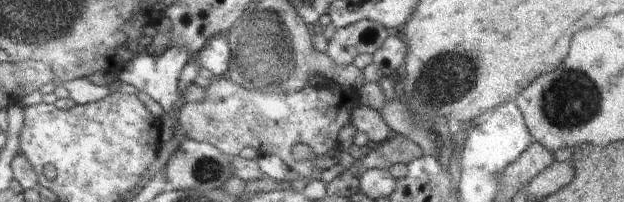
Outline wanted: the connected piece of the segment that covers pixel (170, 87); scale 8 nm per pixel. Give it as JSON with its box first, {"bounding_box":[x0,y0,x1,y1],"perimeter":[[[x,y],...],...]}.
{"bounding_box":[116,43,193,138],"perimeter":[[[178,43],[178,45],[176,45],[176,47],[169,47],[168,50],[163,54],[160,55],[159,57],[157,56],[153,56],[151,55],[151,52],[148,52],[146,55],[144,55],[144,53],[142,53],[142,55],[138,55],[138,57],[134,57],[134,59],[132,59],[132,61],[128,61],[128,63],[126,63],[126,65],[123,65],[123,67],[116,73],[116,77],[119,78],[121,81],[124,81],[124,83],[128,83],[128,85],[132,85],[132,87],[137,87],[140,92],[144,92],[147,95],[149,94],[150,97],[152,97],[152,99],[154,99],[154,101],[157,101],[162,108],[164,109],[164,111],[166,112],[167,115],[169,115],[171,118],[173,118],[173,131],[174,133],[172,133],[172,138],[182,135],[184,137],[186,137],[186,135],[184,135],[184,133],[182,133],[182,129],[180,128],[180,119],[179,119],[179,115],[180,115],[180,97],[178,95],[178,77],[180,75],[180,71],[182,71],[184,65],[186,65],[186,63],[188,63],[189,60],[193,59],[193,54],[190,53],[190,49],[188,49],[188,47],[186,47],[186,45],[180,45],[180,43]]]}

